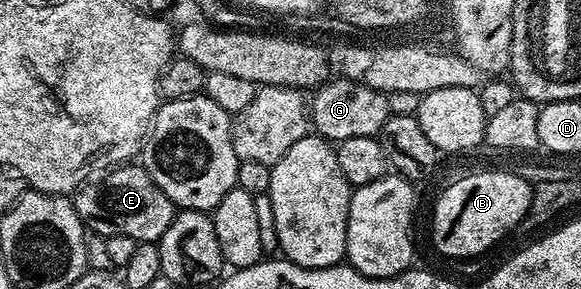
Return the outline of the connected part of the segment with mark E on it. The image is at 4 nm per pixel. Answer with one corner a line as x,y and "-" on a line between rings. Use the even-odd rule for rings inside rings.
120,164
108,169
103,176
100,182
92,181
80,186
73,195
75,211
84,227
90,233
100,234
106,239
129,236
134,242
158,243
165,228
169,228
169,224
175,219
175,203
169,200
169,196
165,196
165,192
161,192
161,188
157,188
142,165

